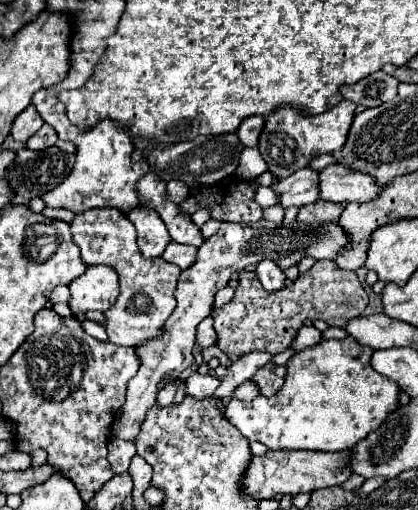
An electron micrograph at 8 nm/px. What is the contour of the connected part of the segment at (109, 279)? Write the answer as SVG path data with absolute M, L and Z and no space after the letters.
M87 266L87 270L69 284L73 314L99 310L105 312L119 296L119 274L111 266Z

